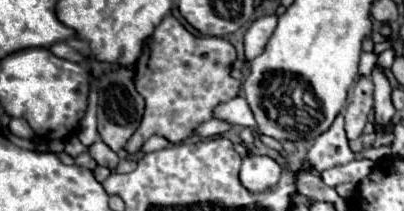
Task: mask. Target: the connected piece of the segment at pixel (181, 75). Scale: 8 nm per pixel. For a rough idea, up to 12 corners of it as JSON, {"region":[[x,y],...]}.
{"region":[[174,16],[136,62],[146,102],[126,152],[178,144],[236,98],[228,40]]}

